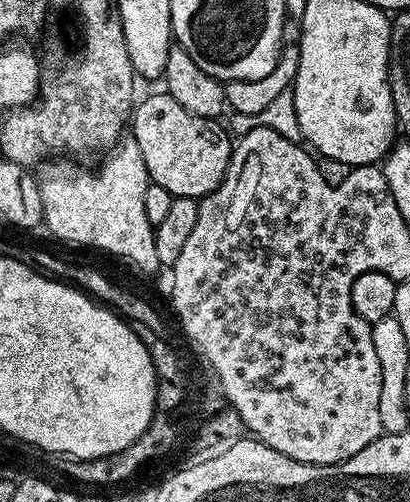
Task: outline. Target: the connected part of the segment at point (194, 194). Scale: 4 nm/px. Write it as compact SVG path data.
M166 93L141 99L134 104L129 131L141 149L148 180L161 185L161 189L169 189L172 197L180 199L198 201L214 191L231 164L233 139L225 127L223 132L222 122L197 117L189 113L189 109L181 109Z

